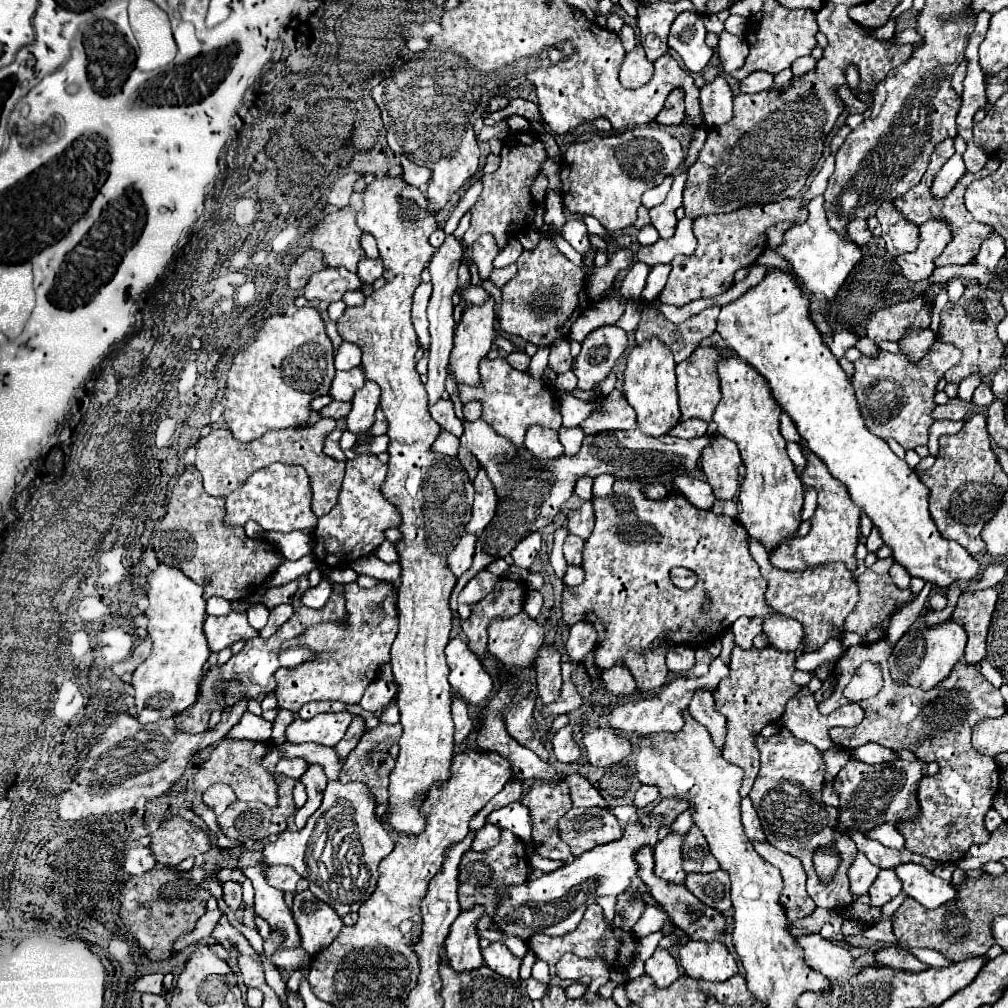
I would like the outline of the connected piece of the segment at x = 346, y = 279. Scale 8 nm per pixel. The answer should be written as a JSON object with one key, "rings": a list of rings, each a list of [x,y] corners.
{"rings":[[[324,268],[310,276],[308,284],[304,286],[304,298],[306,300],[320,300],[320,302],[334,302],[344,296],[348,290],[358,290],[360,278],[354,272],[348,272],[346,268]]]}

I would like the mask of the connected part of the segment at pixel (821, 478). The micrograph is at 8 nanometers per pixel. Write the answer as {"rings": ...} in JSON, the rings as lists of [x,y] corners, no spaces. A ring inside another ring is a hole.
{"rings":[[[804,448],[804,456],[806,456],[806,468],[800,472],[800,480],[804,486],[812,486],[818,492],[818,506],[816,506],[814,516],[810,518],[812,526],[804,538],[784,540],[780,546],[768,552],[770,564],[780,570],[800,572],[812,564],[844,562],[848,570],[854,570],[856,568],[854,550],[858,546],[858,534],[860,534],[858,530],[860,528],[860,508],[852,504],[846,488],[826,472],[824,462],[818,456],[814,456],[808,448]]]}

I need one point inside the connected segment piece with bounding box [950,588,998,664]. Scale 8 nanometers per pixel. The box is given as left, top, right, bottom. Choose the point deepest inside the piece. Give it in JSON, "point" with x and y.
{"point":[974,610]}

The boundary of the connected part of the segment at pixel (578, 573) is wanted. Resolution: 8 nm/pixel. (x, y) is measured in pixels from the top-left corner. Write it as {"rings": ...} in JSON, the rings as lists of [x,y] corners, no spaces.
{"rings":[[[568,566],[566,576],[564,576],[564,582],[566,582],[568,586],[578,586],[578,584],[582,584],[582,580],[584,580],[584,570],[582,570],[582,568],[572,568],[572,566]]]}

